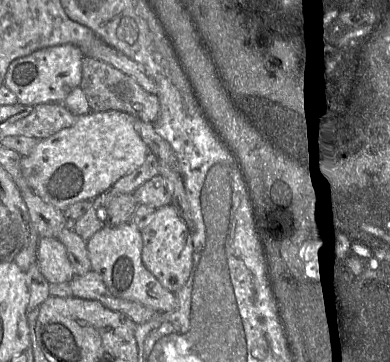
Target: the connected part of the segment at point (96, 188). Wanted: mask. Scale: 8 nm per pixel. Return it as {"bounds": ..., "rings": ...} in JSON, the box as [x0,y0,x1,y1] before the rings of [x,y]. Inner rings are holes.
{"bounds":[20,111,151,212],"rings":[[[90,111],[79,116],[71,127],[38,140],[30,154],[20,160],[29,187],[63,212],[76,202],[108,191],[121,177],[143,165],[151,153],[136,128],[136,120],[140,119],[120,111]]]}

